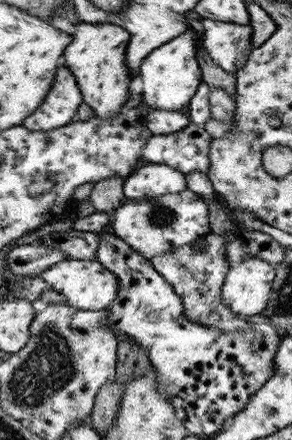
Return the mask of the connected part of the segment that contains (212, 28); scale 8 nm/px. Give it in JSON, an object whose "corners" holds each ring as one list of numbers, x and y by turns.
{"corners":[[201,17,202,21,202,46,214,62,226,72,236,73,248,64,249,54,253,52,253,27,250,25,239,25,233,22,220,22,214,19]]}

